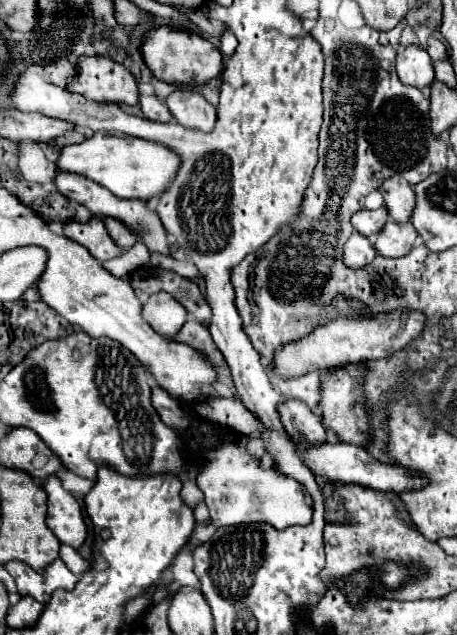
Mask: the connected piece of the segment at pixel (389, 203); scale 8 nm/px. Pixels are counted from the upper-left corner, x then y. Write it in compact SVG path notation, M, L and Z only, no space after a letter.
M400 175L386 179L380 185L380 193L384 195L386 209L396 223L410 221L410 215L414 213L414 187L410 187L406 179Z

